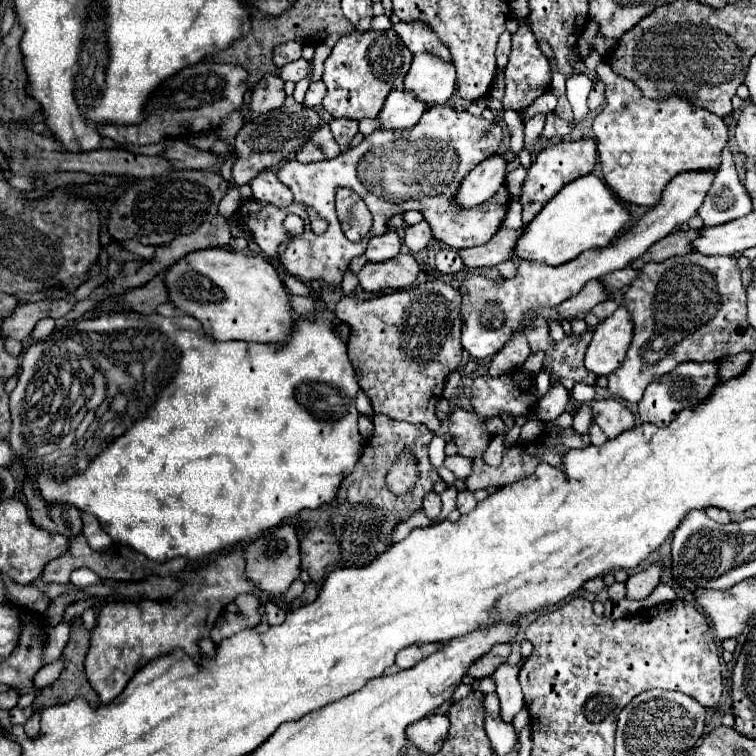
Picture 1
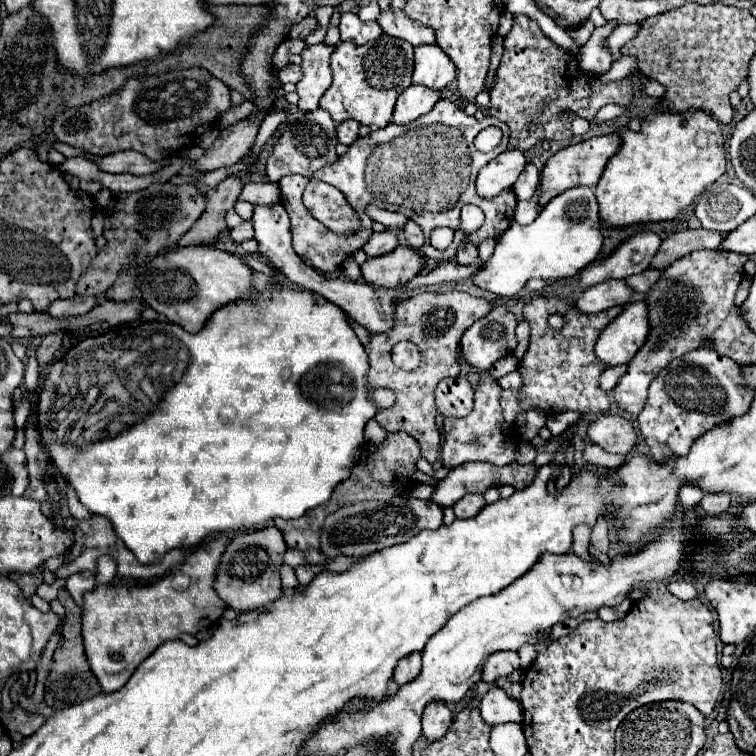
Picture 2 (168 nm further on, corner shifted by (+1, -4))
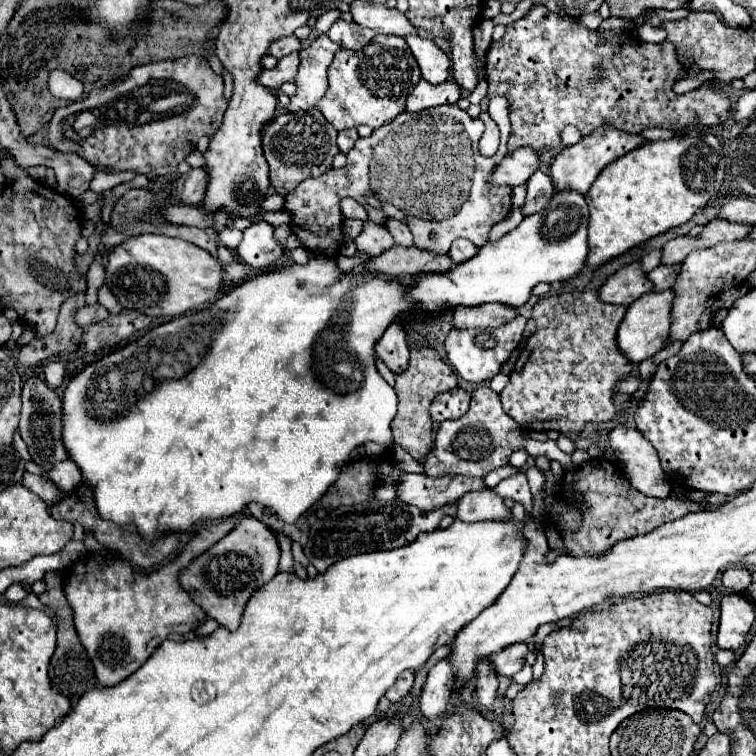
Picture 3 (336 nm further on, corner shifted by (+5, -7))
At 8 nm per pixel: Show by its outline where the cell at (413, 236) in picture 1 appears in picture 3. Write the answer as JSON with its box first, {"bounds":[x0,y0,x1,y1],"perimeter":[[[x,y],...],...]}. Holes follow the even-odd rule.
{"bounds":[387,219,413,245],"perimeter":[[[387,219],[387,229],[389,233],[393,235],[395,243],[397,245],[413,245],[413,235],[409,231],[409,227],[403,223],[403,221],[397,221],[397,219]]]}

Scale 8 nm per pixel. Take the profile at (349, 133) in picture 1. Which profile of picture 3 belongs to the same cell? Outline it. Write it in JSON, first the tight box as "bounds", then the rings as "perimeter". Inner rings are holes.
{"bounds":[337,129,359,153],"perimeter":[[[343,129],[343,131],[339,131],[339,137],[337,137],[339,151],[341,151],[341,153],[349,153],[349,149],[353,147],[353,143],[355,143],[357,139],[359,139],[357,129]]]}

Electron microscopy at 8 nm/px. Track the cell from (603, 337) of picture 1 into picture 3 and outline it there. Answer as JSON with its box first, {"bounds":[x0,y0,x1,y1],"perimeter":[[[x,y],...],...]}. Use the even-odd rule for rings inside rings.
{"bounds":[617,291,673,363],"perimeter":[[[659,291],[659,293],[647,293],[639,297],[633,305],[629,305],[617,331],[617,347],[627,359],[631,359],[631,363],[641,363],[643,359],[653,357],[663,347],[665,339],[669,337],[671,301],[673,301],[671,291]]]}

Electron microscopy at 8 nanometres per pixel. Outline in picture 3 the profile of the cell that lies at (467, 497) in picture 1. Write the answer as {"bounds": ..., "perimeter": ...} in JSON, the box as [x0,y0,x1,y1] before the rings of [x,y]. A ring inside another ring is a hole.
{"bounds":[457,489,511,523],"perimeter":[[[491,489],[471,491],[457,501],[457,519],[465,523],[475,521],[495,521],[495,519],[509,519],[511,511],[503,505],[503,499],[495,495]]]}

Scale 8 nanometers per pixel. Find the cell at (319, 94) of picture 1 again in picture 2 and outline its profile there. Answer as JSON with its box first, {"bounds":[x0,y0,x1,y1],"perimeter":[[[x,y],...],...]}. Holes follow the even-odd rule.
{"bounds":[297,42,335,112],"perimeter":[[[325,42],[307,46],[301,54],[301,70],[303,78],[297,82],[297,94],[299,94],[299,108],[303,112],[311,112],[319,108],[319,98],[325,94],[325,90],[331,86],[331,68],[329,68],[329,56],[333,54],[335,46],[329,46]]]}

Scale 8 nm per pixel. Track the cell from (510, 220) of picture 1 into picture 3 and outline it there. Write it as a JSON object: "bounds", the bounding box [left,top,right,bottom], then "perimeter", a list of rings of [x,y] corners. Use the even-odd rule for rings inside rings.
{"bounds":[521,171,553,215],"perimeter":[[[535,171],[529,181],[527,181],[527,197],[525,197],[525,203],[521,207],[523,215],[533,215],[533,213],[539,213],[547,203],[549,199],[553,197],[553,185],[551,185],[551,177],[543,171]]]}

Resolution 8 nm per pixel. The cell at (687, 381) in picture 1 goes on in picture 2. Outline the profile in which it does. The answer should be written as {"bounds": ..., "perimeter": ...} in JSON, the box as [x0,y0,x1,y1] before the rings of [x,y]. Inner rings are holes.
{"bounds":[637,348,755,462],"perimeter":[[[695,348],[681,358],[671,360],[649,386],[649,398],[641,414],[637,416],[639,430],[651,450],[655,462],[663,462],[669,456],[687,456],[691,444],[707,430],[731,422],[735,416],[743,416],[755,390],[747,388],[741,376],[741,366],[727,356],[719,356],[713,348]]]}

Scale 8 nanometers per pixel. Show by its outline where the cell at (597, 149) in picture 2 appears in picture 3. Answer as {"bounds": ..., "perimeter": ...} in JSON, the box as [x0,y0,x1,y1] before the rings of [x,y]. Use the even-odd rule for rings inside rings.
{"bounds":[551,129,645,195],"perimeter":[[[619,129],[593,131],[591,135],[583,137],[579,143],[575,143],[571,147],[565,147],[555,157],[555,161],[551,163],[551,179],[553,179],[555,191],[573,189],[573,191],[579,191],[579,193],[585,195],[589,191],[589,187],[593,185],[593,181],[597,179],[597,175],[603,171],[605,165],[609,165],[611,161],[619,159],[621,155],[629,153],[631,149],[635,149],[643,143],[645,143],[645,139],[641,139],[639,135],[631,135],[631,133],[625,133],[625,131],[619,131]]]}

